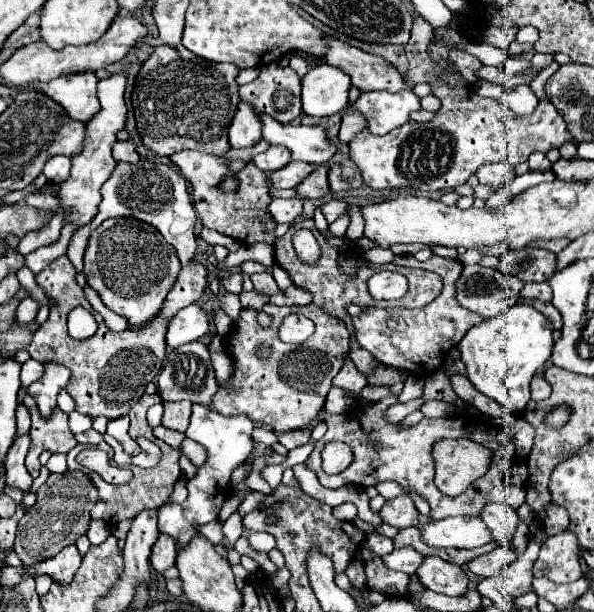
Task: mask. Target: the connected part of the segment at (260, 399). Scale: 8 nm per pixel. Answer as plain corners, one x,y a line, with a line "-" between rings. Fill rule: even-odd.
266,303
262,309
272,315
272,325
268,329
262,329
258,325
256,309
242,309
240,319
234,323
228,343
234,361
232,383
236,387
236,395
226,395
226,391
220,389
214,395
212,405
218,413
226,417
236,417
244,413
254,423
258,421
264,427
274,429
276,433
302,429
310,425
310,421
316,419
316,415
324,407
326,395
332,387
332,379
342,369
344,359
350,351
350,331
346,329
346,323
342,319
324,313
320,307
312,303
304,307
276,307
272,303
-
290,313
302,313
308,319
312,319
316,325
314,335
300,345
282,343
278,337
278,327
282,319
-
260,343
272,347
272,357
268,361
260,361
254,355

